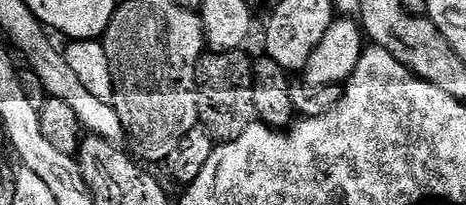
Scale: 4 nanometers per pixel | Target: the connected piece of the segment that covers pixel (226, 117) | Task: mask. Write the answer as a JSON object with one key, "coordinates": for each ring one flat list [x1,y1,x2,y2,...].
{"coordinates":[[245,49,203,53,198,61,198,116,215,143,236,140,256,120,252,88,254,62]]}

